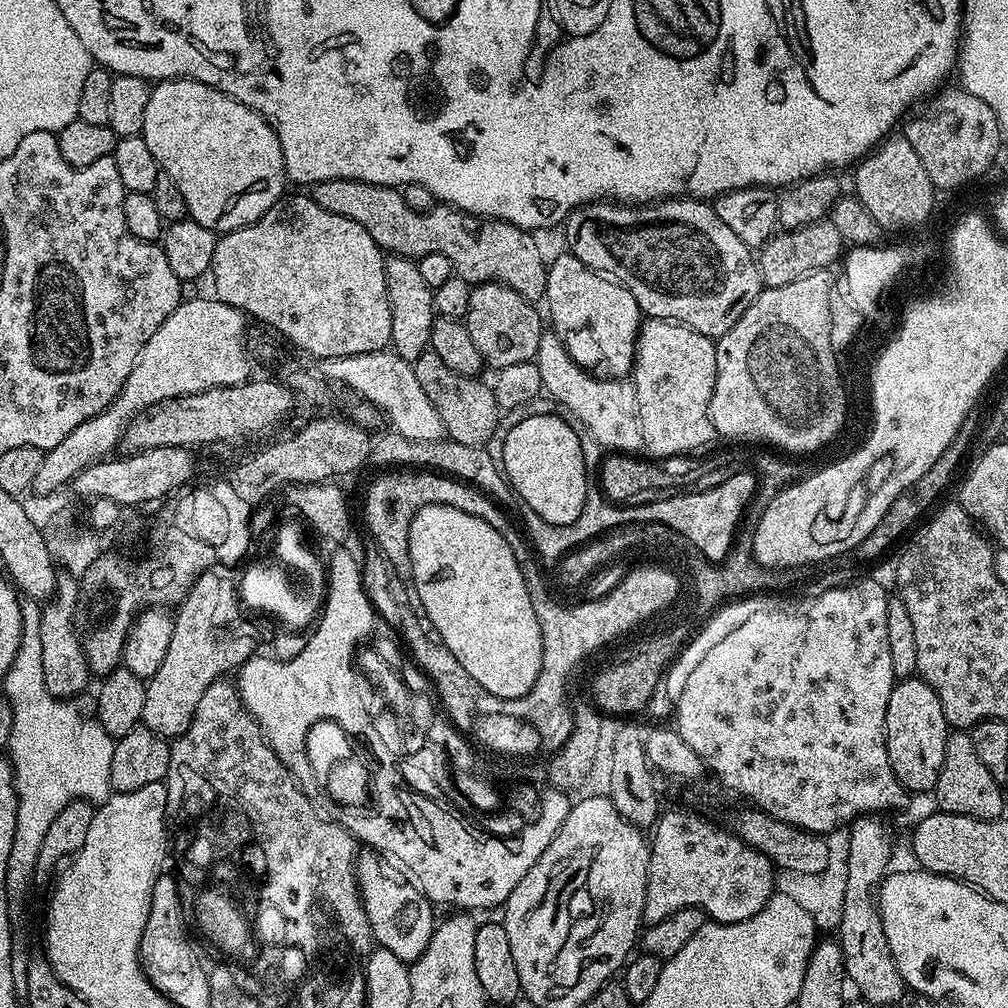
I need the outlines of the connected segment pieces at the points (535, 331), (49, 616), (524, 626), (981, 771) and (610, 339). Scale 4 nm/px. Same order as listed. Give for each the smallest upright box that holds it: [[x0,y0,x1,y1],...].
[[462,284,546,370],[40,574,90,698],[409,505,542,701],[934,730,1005,820],[543,254,642,380]]

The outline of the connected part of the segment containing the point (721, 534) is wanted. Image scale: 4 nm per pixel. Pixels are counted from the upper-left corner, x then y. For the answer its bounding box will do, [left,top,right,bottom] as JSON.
[519,470,757,562]

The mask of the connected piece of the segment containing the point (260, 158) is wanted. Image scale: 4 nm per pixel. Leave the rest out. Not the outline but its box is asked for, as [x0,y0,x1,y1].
[142,80,286,233]

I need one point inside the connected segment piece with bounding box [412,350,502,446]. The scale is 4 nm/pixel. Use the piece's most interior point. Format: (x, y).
(468, 410)

